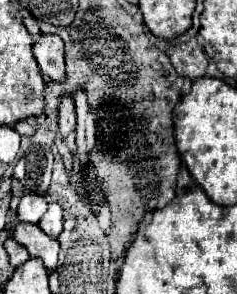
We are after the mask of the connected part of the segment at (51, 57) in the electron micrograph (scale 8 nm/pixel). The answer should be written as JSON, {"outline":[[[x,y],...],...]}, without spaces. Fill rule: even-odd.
{"outline":[[[43,34],[41,40],[33,46],[37,64],[49,80],[63,82],[65,80],[65,54],[63,54],[63,42],[59,36]]]}

